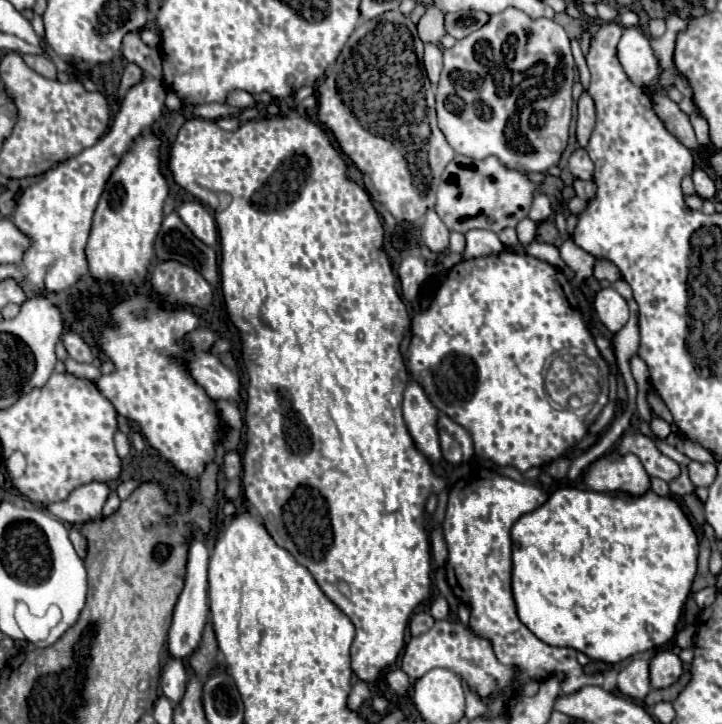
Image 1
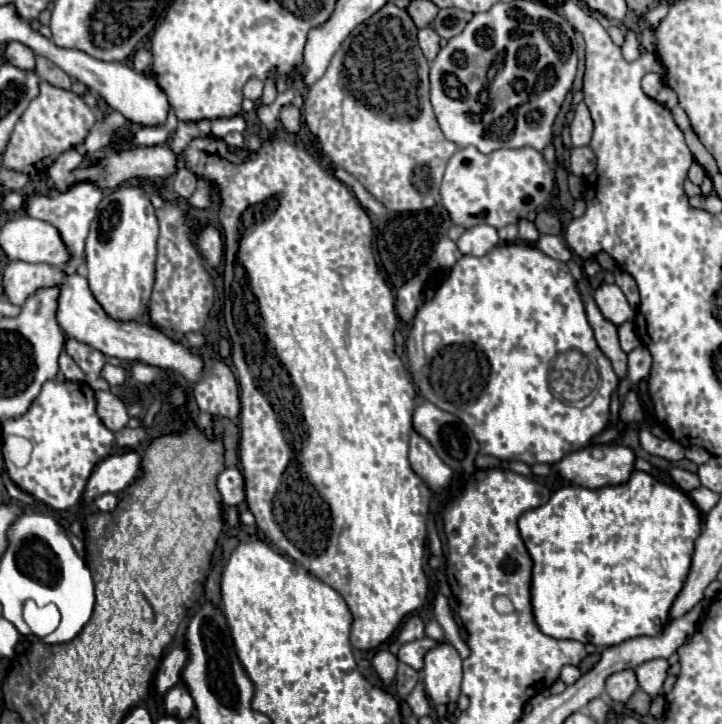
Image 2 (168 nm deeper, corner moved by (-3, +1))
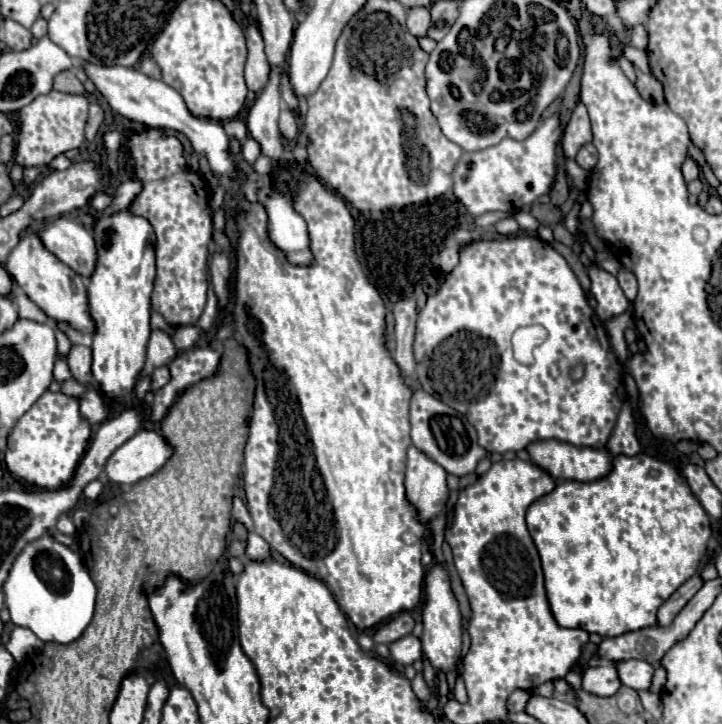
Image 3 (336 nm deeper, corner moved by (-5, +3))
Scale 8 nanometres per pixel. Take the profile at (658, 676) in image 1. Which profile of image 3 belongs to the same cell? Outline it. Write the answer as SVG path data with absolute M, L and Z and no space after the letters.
M628 659L628 661L618 661L614 667L618 671L618 679L622 685L636 689L636 691L650 687L652 673L654 673L650 663L644 663L638 659Z

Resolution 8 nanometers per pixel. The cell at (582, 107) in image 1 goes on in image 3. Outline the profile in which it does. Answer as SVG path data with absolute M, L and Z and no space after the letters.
M578 101L566 129L562 135L562 151L566 159L574 159L578 149L586 143L592 141L592 127L590 127L590 119L588 119L588 111L586 107Z

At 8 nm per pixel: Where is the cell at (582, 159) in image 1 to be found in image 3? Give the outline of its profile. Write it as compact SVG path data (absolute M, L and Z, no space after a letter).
M592 143L582 145L582 149L580 149L578 155L576 155L576 163L578 163L582 169L586 169L586 171L594 169L594 165L598 163L598 151L596 151L596 147L594 147Z

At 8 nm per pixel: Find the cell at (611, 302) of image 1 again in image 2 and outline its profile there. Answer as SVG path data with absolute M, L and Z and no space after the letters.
M606 283L600 285L594 293L594 299L596 299L600 313L614 325L622 325L624 321L634 317L634 311L628 305L628 301L618 285L606 285Z

